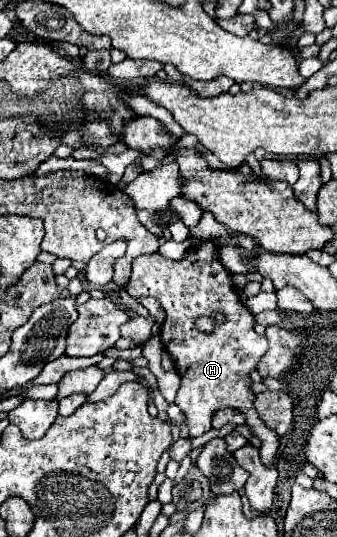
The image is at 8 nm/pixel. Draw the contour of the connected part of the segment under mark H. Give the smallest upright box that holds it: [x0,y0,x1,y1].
[126,241,280,467]

